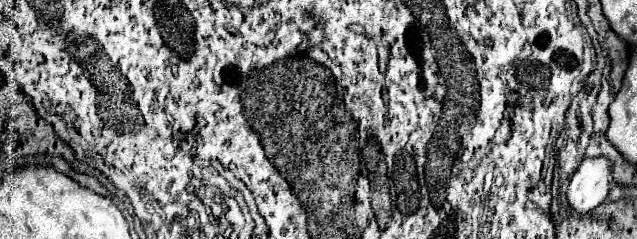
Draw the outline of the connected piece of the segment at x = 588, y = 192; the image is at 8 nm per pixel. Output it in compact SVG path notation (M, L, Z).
M604 155L588 157L576 169L570 187L568 203L578 213L590 213L602 205L612 187L612 163Z

